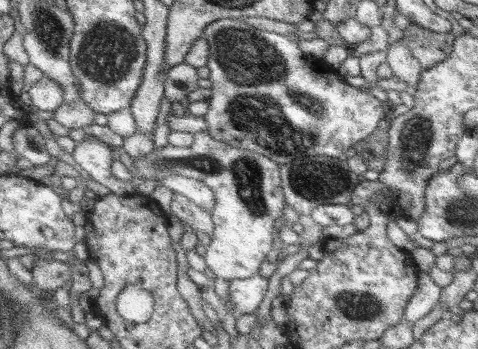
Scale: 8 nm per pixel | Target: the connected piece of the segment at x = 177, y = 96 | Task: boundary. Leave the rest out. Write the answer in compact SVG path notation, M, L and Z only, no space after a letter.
M186 63L176 65L166 75L164 98L170 100L172 104L185 102L189 93L199 87L198 79L196 67Z

